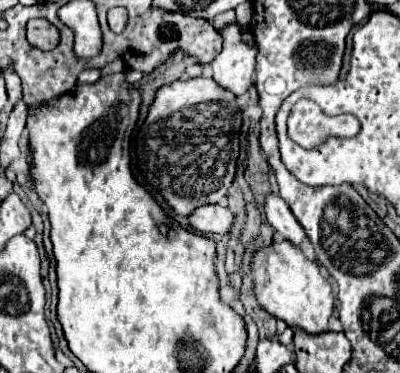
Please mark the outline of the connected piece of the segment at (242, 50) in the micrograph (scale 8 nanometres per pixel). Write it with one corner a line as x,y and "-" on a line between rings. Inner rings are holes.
236,22
226,24
220,30
224,38
224,50
212,62
212,78
224,90
240,96
250,90
254,66
256,66
256,52
252,46
246,46
240,38
240,28

